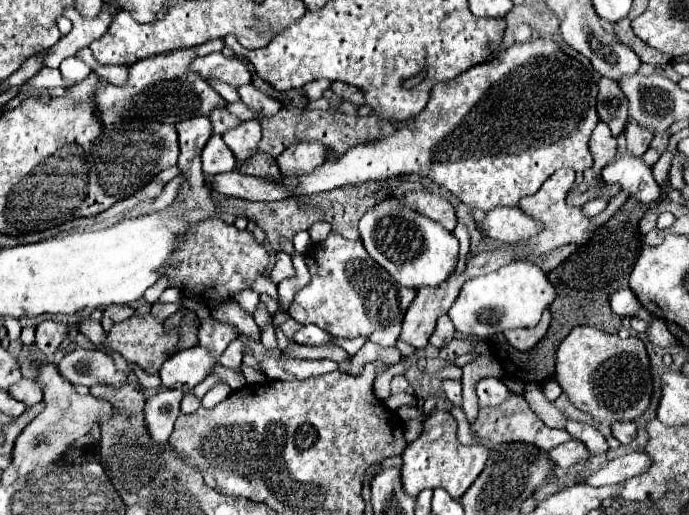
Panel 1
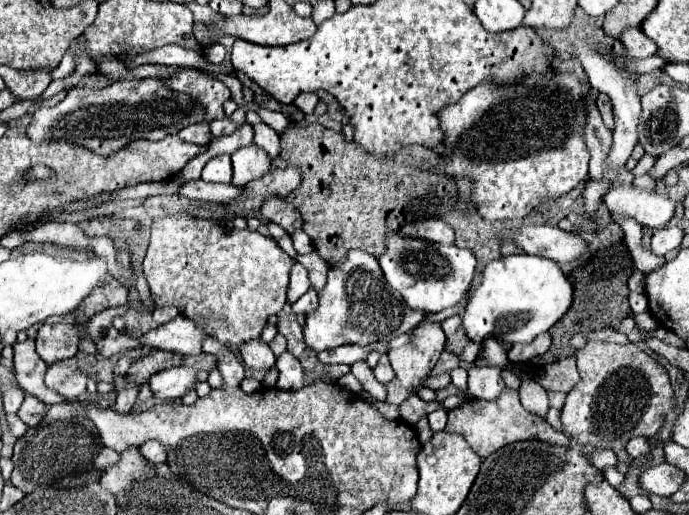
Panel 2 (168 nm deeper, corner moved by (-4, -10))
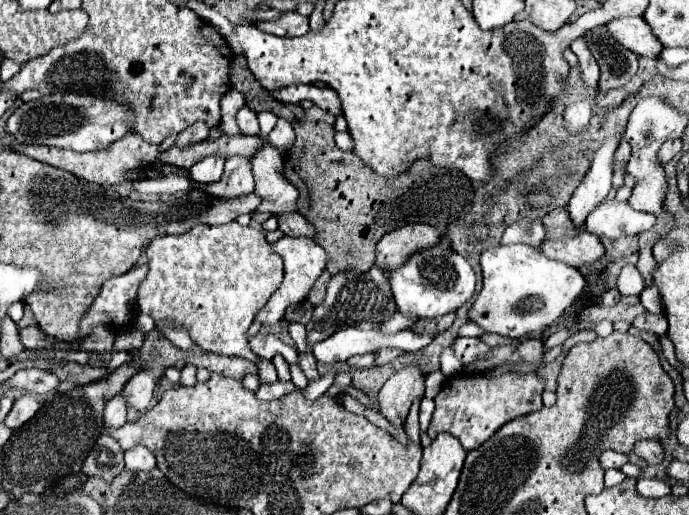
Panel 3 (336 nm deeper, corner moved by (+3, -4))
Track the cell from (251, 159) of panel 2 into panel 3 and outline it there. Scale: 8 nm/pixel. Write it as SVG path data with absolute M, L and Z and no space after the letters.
M232 156L226 160L224 174L216 184L208 184L208 186L198 184L194 188L204 190L216 198L226 198L226 200L248 196L254 192L254 176L252 176L250 160L242 156Z

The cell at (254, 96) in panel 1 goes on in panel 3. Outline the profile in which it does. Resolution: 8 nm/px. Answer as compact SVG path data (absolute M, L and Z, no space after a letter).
M264 144L252 158L252 172L256 182L256 196L260 196L258 212L290 214L296 212L298 190L294 184L284 180L284 158L272 146Z

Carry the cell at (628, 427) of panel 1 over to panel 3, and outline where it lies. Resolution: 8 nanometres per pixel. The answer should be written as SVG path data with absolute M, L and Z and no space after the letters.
M644 440L644 442L638 442L634 452L644 458L648 464L652 466L658 466L662 460L664 460L664 450L662 450L662 444L660 442L654 442L654 440Z

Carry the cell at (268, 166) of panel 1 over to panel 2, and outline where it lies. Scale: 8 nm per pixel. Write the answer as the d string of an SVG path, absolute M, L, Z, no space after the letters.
M279 196L267 198L267 202L263 202L261 206L261 214L267 220L279 224L287 234L301 228L301 214L293 206L289 206L285 198L279 198Z

